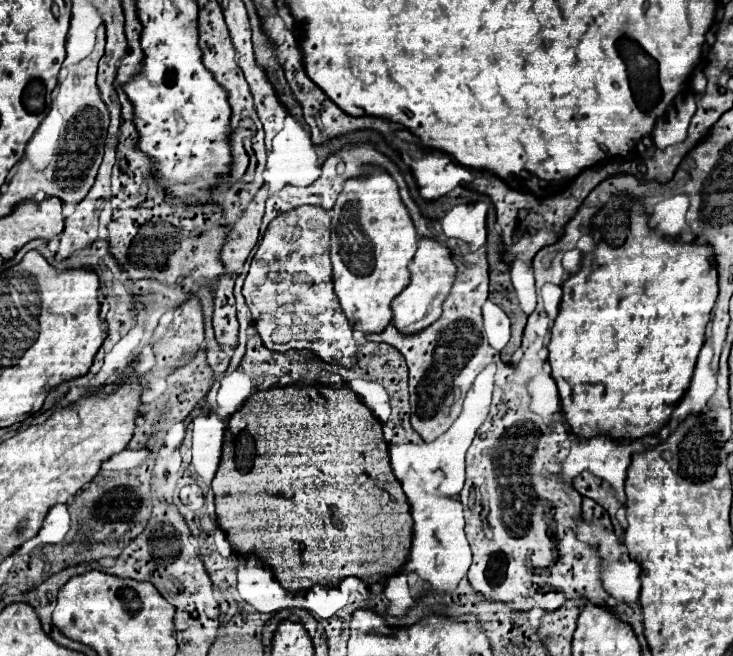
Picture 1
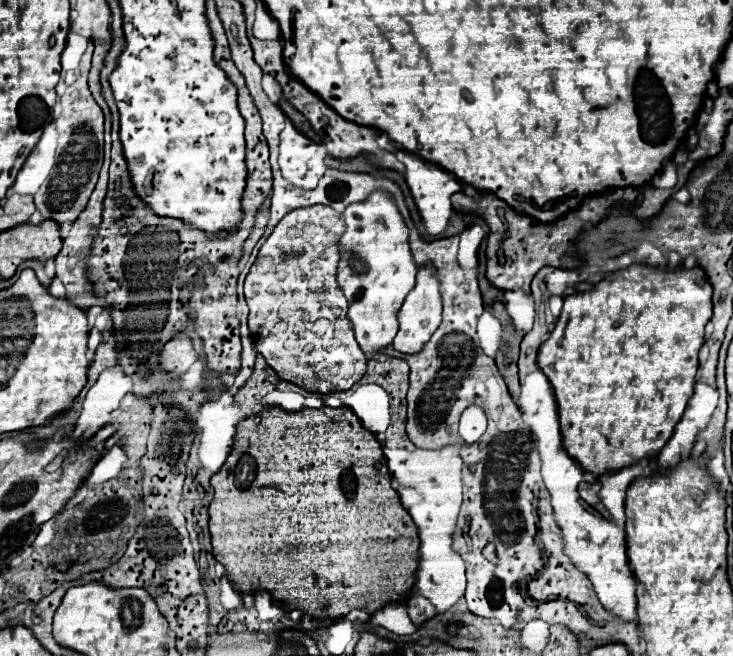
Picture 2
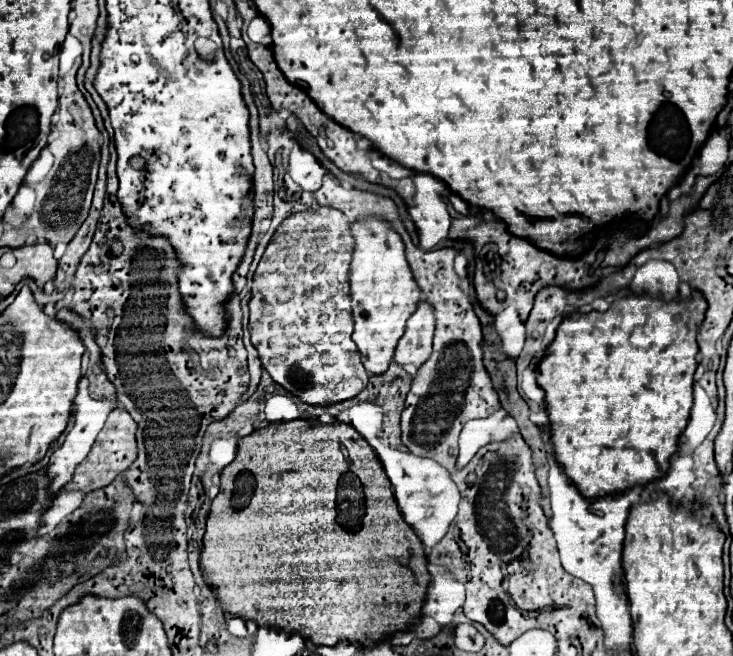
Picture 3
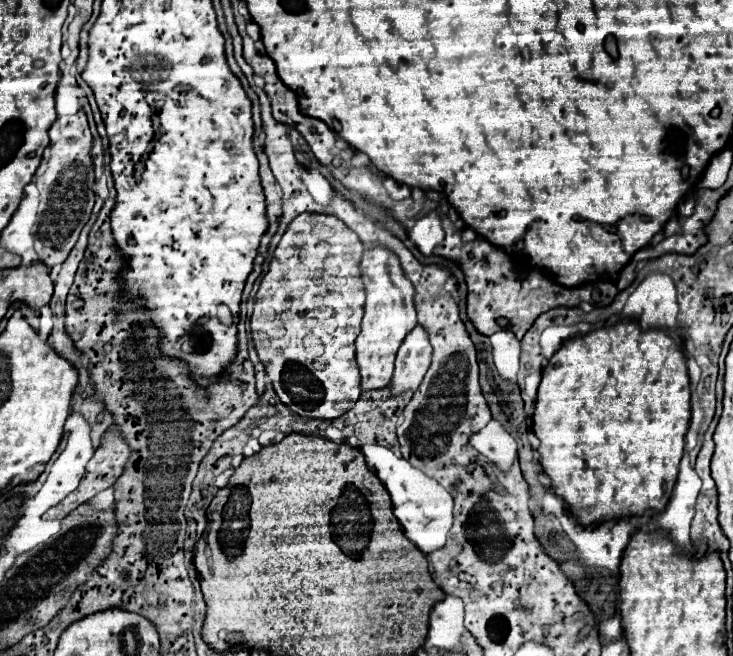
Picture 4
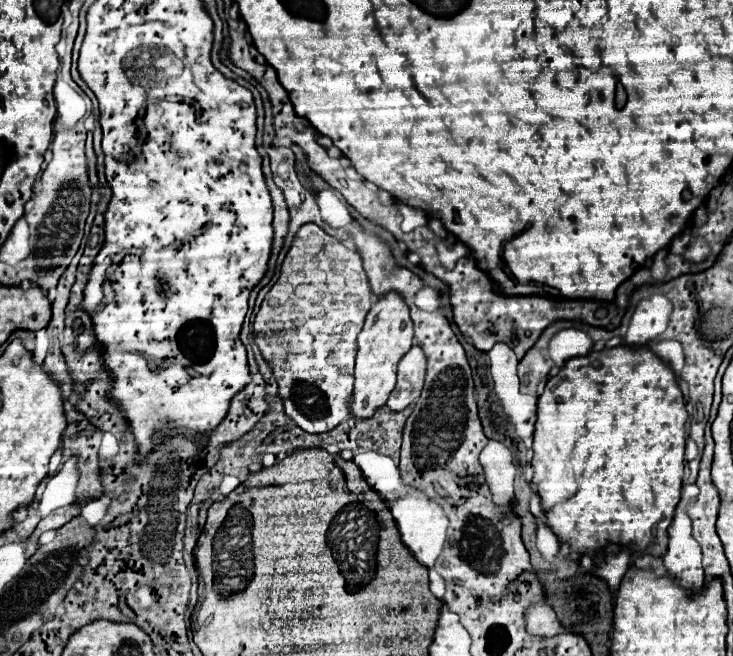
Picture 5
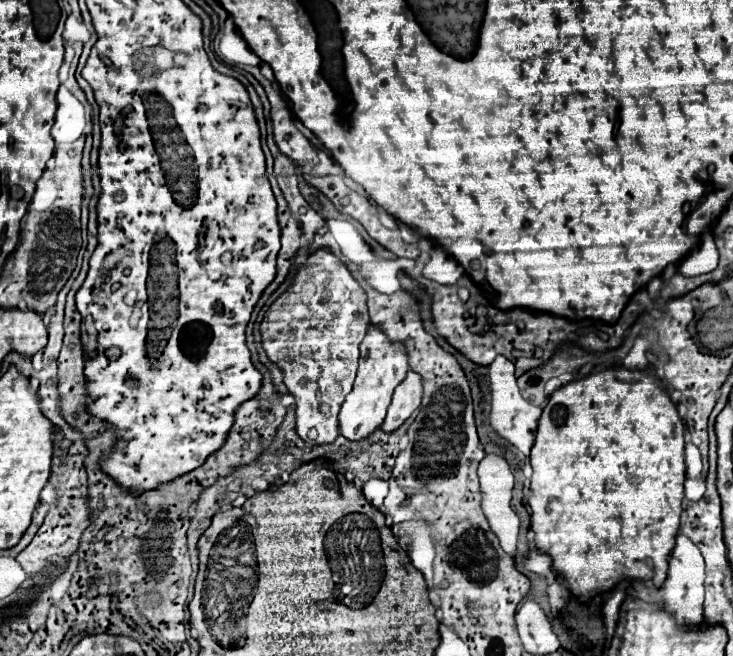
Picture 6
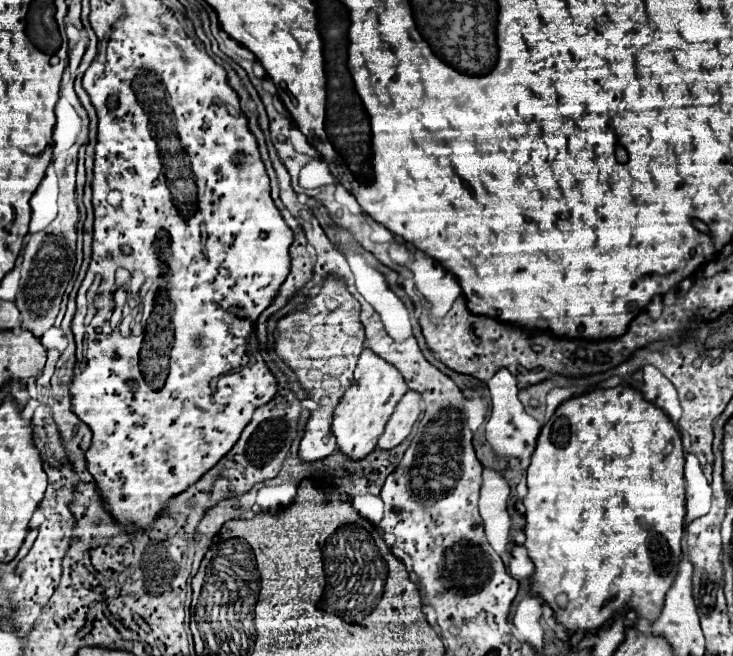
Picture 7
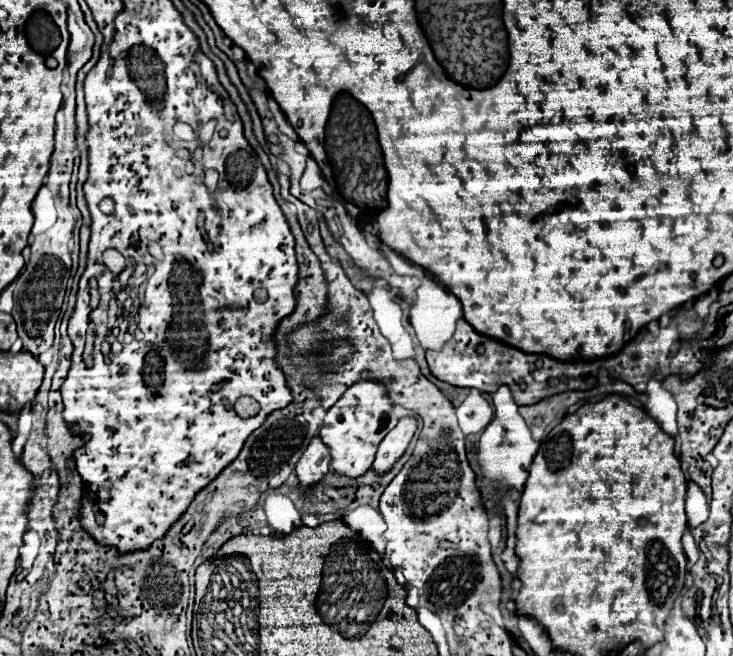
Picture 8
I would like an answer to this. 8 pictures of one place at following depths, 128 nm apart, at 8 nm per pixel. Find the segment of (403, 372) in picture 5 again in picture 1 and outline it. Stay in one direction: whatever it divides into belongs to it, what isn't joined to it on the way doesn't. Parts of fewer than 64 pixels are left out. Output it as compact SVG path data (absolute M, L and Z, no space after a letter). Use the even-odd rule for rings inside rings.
M422 238L418 242L418 250L416 250L414 260L410 264L410 272L412 272L412 282L392 302L394 324L406 336L412 336L412 334L418 334L418 332L426 330L430 324L434 324L440 318L442 304L444 304L444 300L446 300L446 296L452 288L452 282L454 282L456 266L452 264L450 252L444 248L444 244L440 244L436 240Z

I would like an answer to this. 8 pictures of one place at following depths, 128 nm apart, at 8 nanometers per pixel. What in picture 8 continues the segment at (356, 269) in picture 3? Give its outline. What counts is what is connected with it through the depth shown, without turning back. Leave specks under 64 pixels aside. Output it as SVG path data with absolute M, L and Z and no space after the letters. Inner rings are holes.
M364 380L364 384L350 386L344 396L326 412L318 434L320 440L330 448L332 472L346 478L358 478L366 474L372 468L378 444L396 424L398 418L394 414L392 402L388 396L384 396L384 384L370 384L370 380Z

